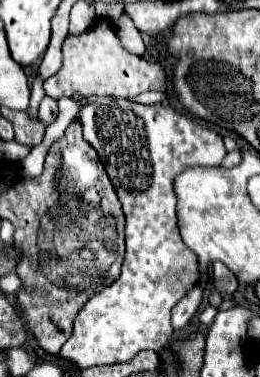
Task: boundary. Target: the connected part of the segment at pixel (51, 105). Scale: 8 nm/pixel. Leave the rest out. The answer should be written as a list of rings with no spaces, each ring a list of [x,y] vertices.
[[[45,96],[45,98],[43,98],[43,102],[41,102],[41,108],[39,108],[39,120],[41,120],[45,126],[49,126],[49,124],[53,124],[53,122],[55,122],[57,114],[59,114],[57,100],[55,100],[55,98]]]

